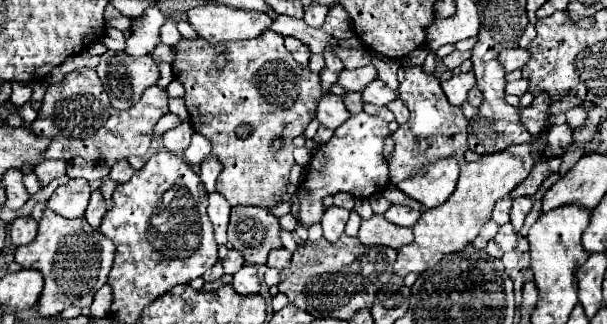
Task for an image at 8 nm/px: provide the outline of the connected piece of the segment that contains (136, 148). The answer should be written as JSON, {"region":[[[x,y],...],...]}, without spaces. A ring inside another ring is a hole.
{"region":[[[80,68],[68,74],[62,82],[52,84],[42,100],[38,118],[32,122],[32,130],[38,136],[48,136],[52,142],[44,150],[46,158],[70,162],[74,158],[94,162],[118,162],[130,156],[146,156],[152,140],[152,130],[168,112],[166,90],[152,86],[142,98],[128,110],[116,110],[108,102],[108,94],[94,68]]]}

